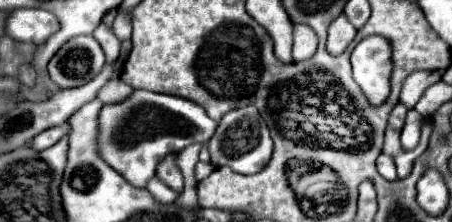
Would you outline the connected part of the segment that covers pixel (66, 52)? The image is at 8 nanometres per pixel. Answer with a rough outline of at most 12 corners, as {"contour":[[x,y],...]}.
{"contour":[[92,35],[64,43],[48,63],[60,87],[92,81],[104,65]]}

